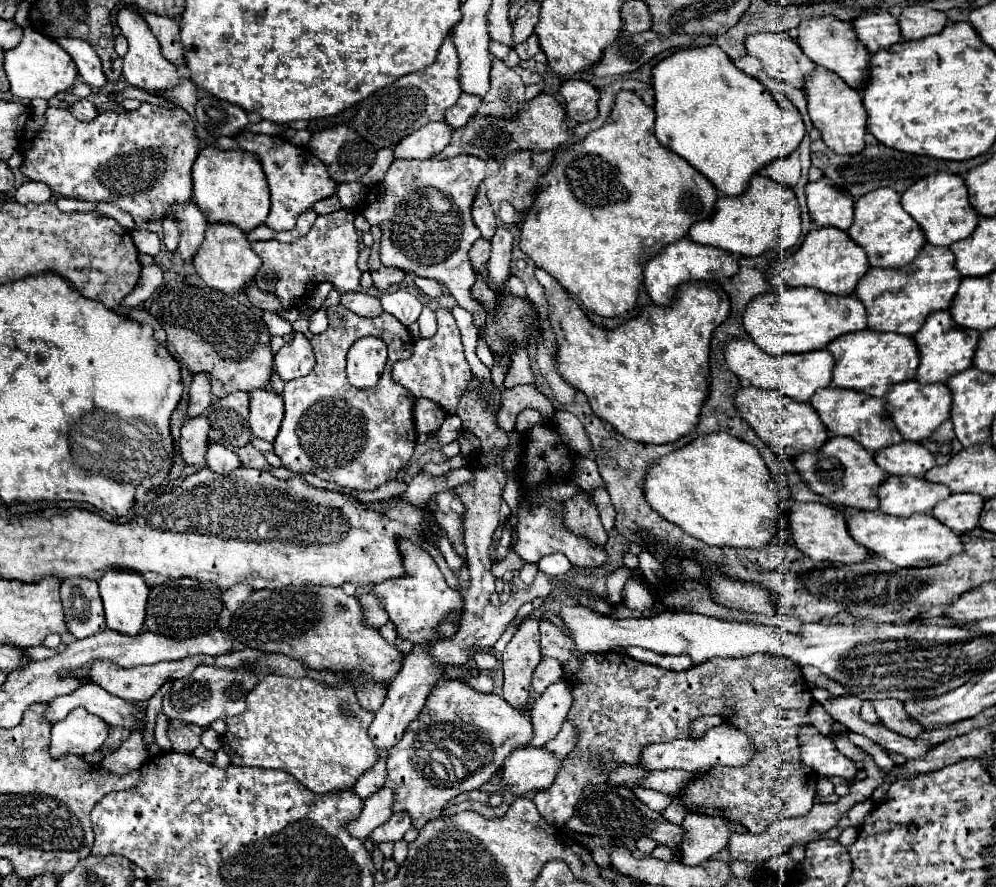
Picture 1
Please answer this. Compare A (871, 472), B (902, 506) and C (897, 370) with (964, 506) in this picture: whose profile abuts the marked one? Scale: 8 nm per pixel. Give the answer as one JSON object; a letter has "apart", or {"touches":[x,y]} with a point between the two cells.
{"A":"apart","B":{"touches":[940,501]},"C":"apart"}

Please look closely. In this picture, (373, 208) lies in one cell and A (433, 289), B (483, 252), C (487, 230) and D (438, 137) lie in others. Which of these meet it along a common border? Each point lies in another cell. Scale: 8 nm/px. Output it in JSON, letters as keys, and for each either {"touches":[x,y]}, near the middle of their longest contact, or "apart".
{"A":{"touches":[429,277]},"B":{"touches":[468,254]},"C":{"touches":[471,214]},"D":{"touches":[414,158]}}

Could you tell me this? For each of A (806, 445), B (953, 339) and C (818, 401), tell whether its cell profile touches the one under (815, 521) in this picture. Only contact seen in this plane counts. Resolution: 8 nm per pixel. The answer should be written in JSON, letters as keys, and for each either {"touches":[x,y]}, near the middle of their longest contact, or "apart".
{"A":"apart","B":"apart","C":"apart"}

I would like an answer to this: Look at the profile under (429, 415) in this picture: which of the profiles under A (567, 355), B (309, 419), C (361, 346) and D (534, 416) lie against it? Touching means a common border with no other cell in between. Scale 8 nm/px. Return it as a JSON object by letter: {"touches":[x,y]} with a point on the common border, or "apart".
{"A":"apart","B":{"touches":[413,416]},"C":"apart","D":"apart"}

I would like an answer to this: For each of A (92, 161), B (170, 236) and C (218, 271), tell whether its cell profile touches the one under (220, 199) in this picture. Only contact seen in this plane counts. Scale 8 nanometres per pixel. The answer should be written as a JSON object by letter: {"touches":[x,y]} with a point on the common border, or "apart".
{"A":{"touches":[191,174]},"B":"apart","C":{"touches":[229,224]}}

